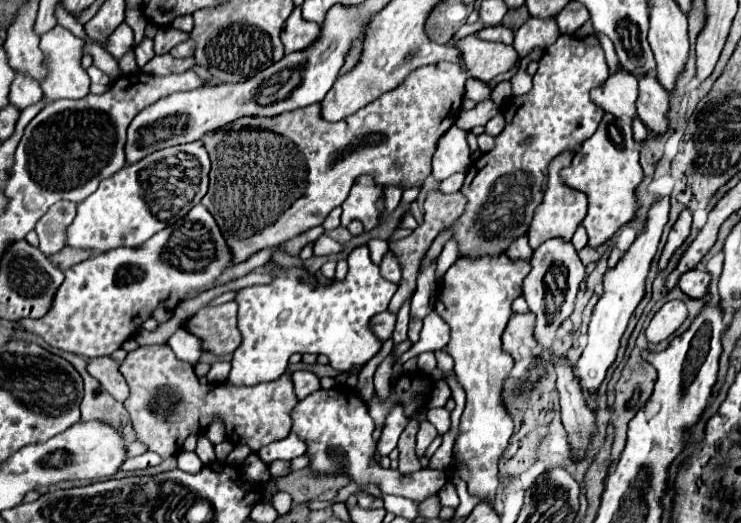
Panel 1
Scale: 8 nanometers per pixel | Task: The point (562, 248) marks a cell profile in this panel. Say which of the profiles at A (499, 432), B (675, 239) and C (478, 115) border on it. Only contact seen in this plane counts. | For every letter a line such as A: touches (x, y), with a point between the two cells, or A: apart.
A: touches (525, 276)
B: apart
C: apart

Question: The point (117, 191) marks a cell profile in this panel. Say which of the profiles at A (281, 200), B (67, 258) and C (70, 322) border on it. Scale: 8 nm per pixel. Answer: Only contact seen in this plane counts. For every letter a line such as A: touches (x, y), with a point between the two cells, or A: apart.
A: touches (209, 170)
B: touches (81, 248)
C: touches (152, 235)

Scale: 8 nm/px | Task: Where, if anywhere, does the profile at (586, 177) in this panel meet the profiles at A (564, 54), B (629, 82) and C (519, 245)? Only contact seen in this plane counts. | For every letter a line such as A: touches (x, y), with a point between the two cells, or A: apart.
A: touches (590, 135)
B: touches (619, 117)
C: apart

